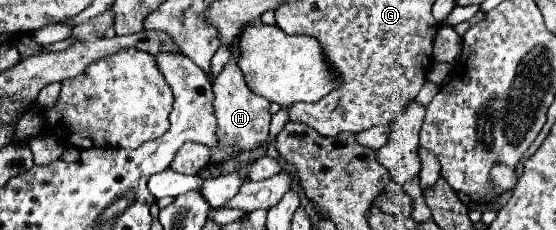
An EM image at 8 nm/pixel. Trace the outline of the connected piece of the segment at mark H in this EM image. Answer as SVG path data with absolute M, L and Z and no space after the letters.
M232 57L226 67L220 71L220 75L214 79L212 85L214 91L214 115L218 119L218 147L212 149L210 161L228 161L238 157L246 151L256 151L266 145L268 141L268 125L270 125L270 101L258 97L250 91L250 87L244 81L242 71L236 65L236 59Z

